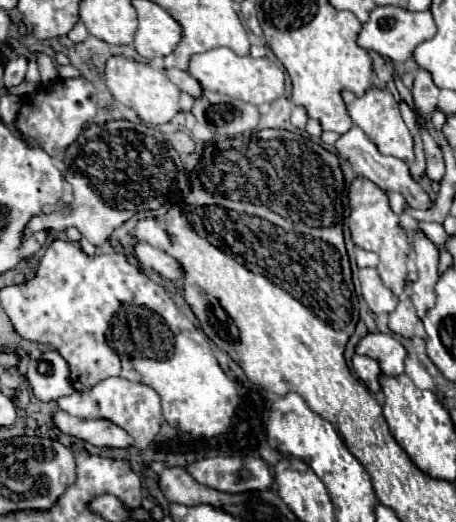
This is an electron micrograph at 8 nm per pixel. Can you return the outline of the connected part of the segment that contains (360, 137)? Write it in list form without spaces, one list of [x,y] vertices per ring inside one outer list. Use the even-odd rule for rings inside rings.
[[[351,127],[345,135],[341,135],[341,139],[337,141],[335,147],[337,147],[339,155],[345,157],[345,159],[351,163],[351,167],[353,167],[353,171],[355,171],[357,175],[361,175],[361,177],[373,181],[375,185],[379,185],[379,187],[383,187],[383,189],[387,189],[387,191],[397,191],[397,193],[401,193],[401,195],[405,197],[405,201],[407,201],[413,209],[429,209],[429,207],[433,205],[433,201],[431,201],[429,195],[421,189],[421,185],[411,179],[407,163],[401,161],[401,159],[397,159],[397,157],[387,157],[387,155],[379,153],[377,145],[375,145],[359,127]]]

